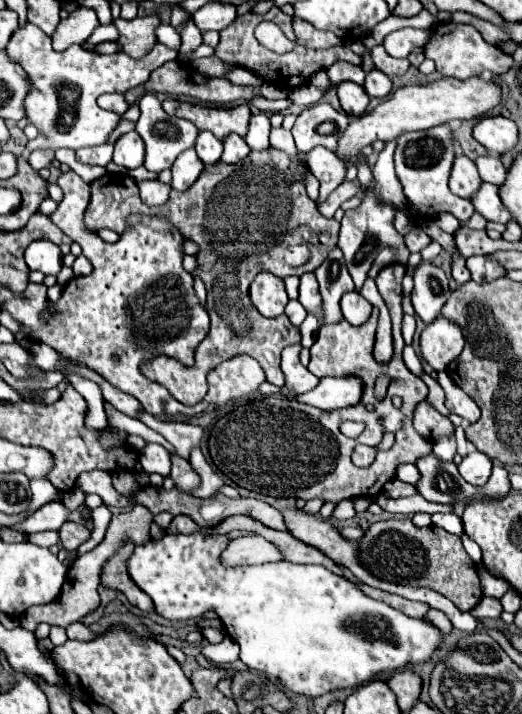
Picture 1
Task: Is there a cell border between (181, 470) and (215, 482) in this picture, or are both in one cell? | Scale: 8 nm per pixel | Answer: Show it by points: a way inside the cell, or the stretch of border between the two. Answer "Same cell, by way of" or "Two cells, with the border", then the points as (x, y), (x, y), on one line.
Two cells, with the border (189, 461), (193, 470), (201, 476), (201, 485), (196, 490), (193, 490), (192, 493)

